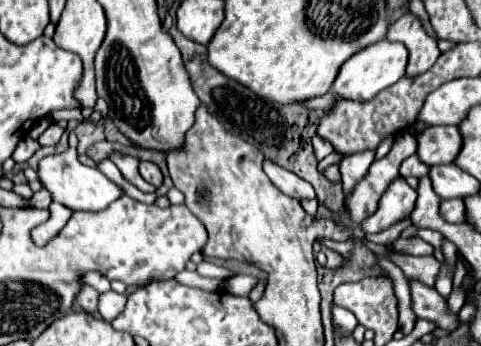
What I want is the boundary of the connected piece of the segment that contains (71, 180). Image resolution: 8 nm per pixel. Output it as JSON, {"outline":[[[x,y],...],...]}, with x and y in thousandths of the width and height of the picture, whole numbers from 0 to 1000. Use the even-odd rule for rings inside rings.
{"outline":[[[143,347],[139,379],[143,379],[143,428],[129,445],[112,445],[112,451],[96,451],[83,462],[79,474],[79,514],[87,520],[91,543],[104,549],[108,578],[125,584],[133,595],[141,595],[146,607],[183,607],[183,613],[204,613],[204,607],[220,607],[233,584],[241,584],[245,572],[258,566],[258,549],[225,520],[204,486],[187,486],[175,480],[158,462],[158,425],[162,419],[160,393],[154,390],[156,367],[164,353],[160,347]]]}

